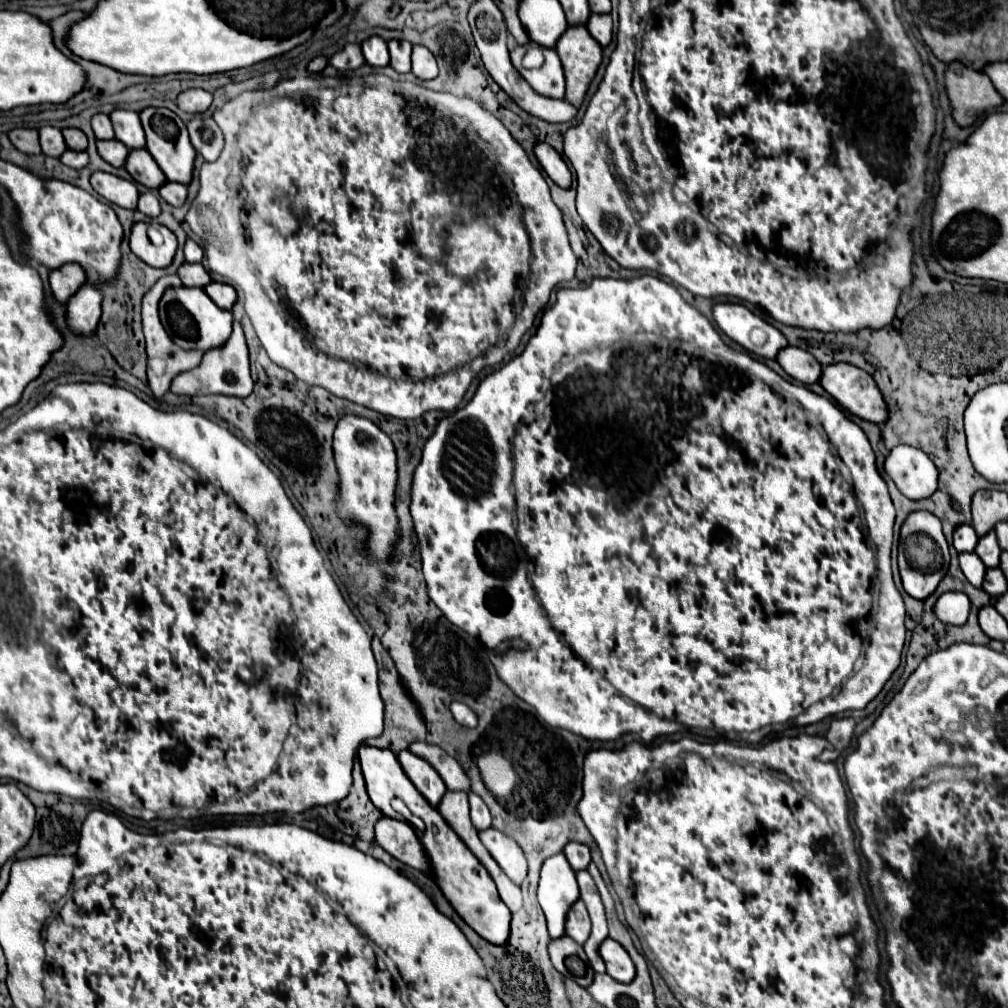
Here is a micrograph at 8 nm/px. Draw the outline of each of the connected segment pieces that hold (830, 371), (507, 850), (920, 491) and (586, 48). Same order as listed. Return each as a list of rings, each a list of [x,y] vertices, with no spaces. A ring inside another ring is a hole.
[[[848,363],[828,365],[824,369],[820,385],[844,409],[858,415],[860,419],[876,425],[888,421],[888,407],[880,389],[876,389],[876,381],[872,381],[872,377],[862,369]]]
[[[494,827],[480,831],[480,839],[486,845],[486,849],[490,851],[490,855],[496,859],[496,863],[502,867],[502,871],[516,885],[520,885],[528,873],[526,857],[524,857],[524,851],[520,849],[520,845]]]
[[[898,445],[890,451],[884,463],[886,473],[908,499],[926,499],[938,487],[938,469],[932,459],[910,445]]]
[[[568,25],[556,43],[556,51],[564,67],[565,98],[574,107],[580,107],[588,85],[602,63],[602,47],[588,33],[586,25]]]

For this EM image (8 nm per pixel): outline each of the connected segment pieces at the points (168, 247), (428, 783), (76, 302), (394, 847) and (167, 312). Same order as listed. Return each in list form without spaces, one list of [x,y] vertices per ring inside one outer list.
[[[152,221],[152,223],[134,223],[130,233],[130,249],[140,257],[146,265],[152,267],[168,267],[176,253],[176,235]]]
[[[408,749],[400,751],[398,759],[400,759],[400,765],[402,765],[404,773],[408,775],[408,779],[414,781],[414,787],[428,799],[428,803],[432,807],[436,807],[446,793],[446,785],[444,785],[442,777],[438,775],[438,771],[432,765],[428,765],[428,761],[424,761],[422,757],[414,755]]]
[[[82,285],[68,301],[68,325],[74,333],[92,335],[100,319],[102,293],[96,285]]]
[[[382,817],[376,823],[376,843],[384,851],[388,851],[392,857],[402,861],[404,865],[418,869],[418,871],[432,877],[430,859],[420,843],[420,839],[416,837],[412,825],[408,825],[406,821]]]
[[[170,287],[160,299],[160,321],[176,345],[184,349],[208,351],[224,345],[232,333],[232,313],[214,305],[214,301],[200,287]]]

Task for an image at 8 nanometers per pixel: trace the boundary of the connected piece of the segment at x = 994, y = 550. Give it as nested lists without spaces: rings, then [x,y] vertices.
[[[994,531],[980,537],[980,541],[976,545],[976,555],[982,559],[982,563],[986,567],[998,567],[1000,565],[1000,553],[1002,553],[1002,549],[998,547]]]

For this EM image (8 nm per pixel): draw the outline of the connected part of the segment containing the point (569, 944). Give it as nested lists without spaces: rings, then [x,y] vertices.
[[[560,937],[560,939],[556,939],[556,941],[550,941],[550,945],[548,945],[548,951],[550,951],[550,959],[552,959],[552,963],[554,963],[554,967],[564,975],[564,977],[570,977],[570,971],[566,969],[566,965],[564,965],[564,959],[566,957],[570,957],[570,955],[576,955],[578,953],[578,943],[576,941],[572,941],[570,937]]]

